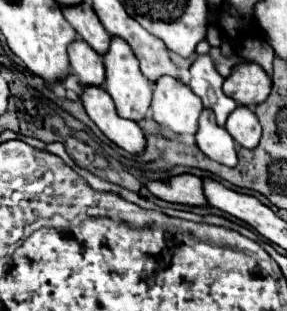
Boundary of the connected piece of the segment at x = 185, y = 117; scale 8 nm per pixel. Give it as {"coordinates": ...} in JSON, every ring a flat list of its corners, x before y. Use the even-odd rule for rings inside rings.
{"coordinates":[[164,75,158,81,154,81,150,115,156,123,180,135,196,133,198,115,202,109,202,101,180,79]]}

